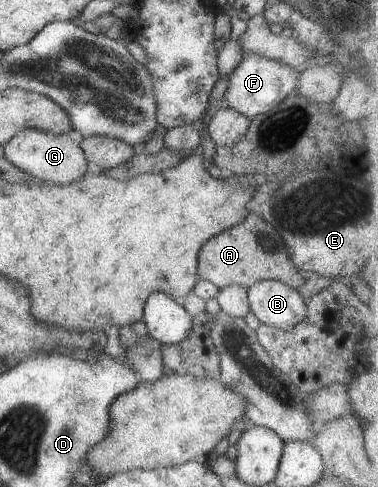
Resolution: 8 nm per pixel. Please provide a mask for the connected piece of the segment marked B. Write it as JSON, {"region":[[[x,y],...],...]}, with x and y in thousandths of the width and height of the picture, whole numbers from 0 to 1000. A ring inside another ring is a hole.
{"region":[[[696,573],[656,589],[656,618],[690,663],[738,678],[770,678],[815,643],[812,614],[786,593],[722,573]]]}

